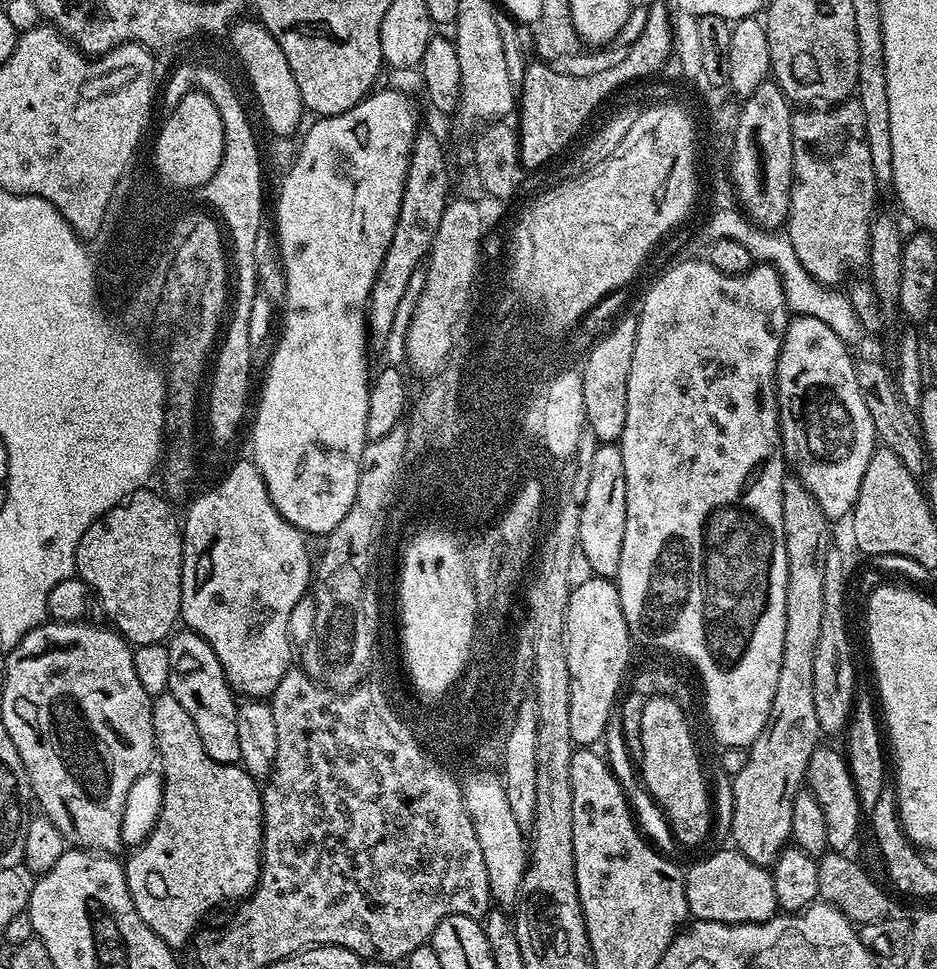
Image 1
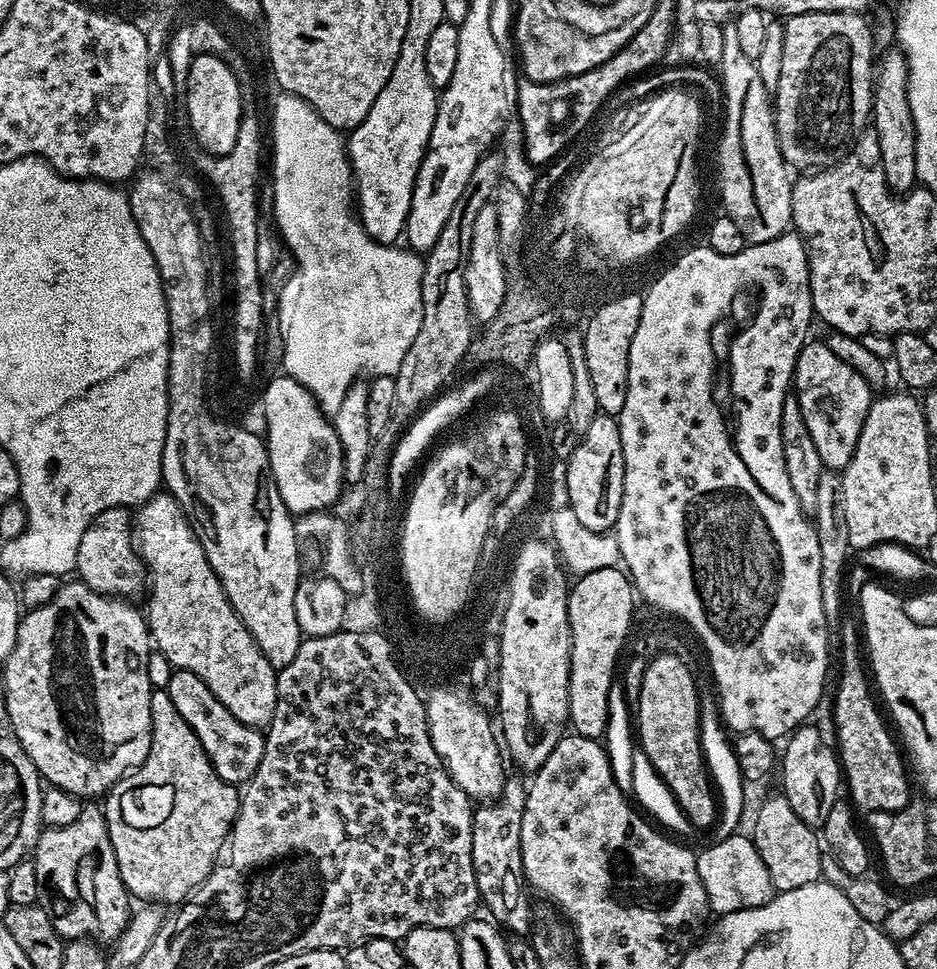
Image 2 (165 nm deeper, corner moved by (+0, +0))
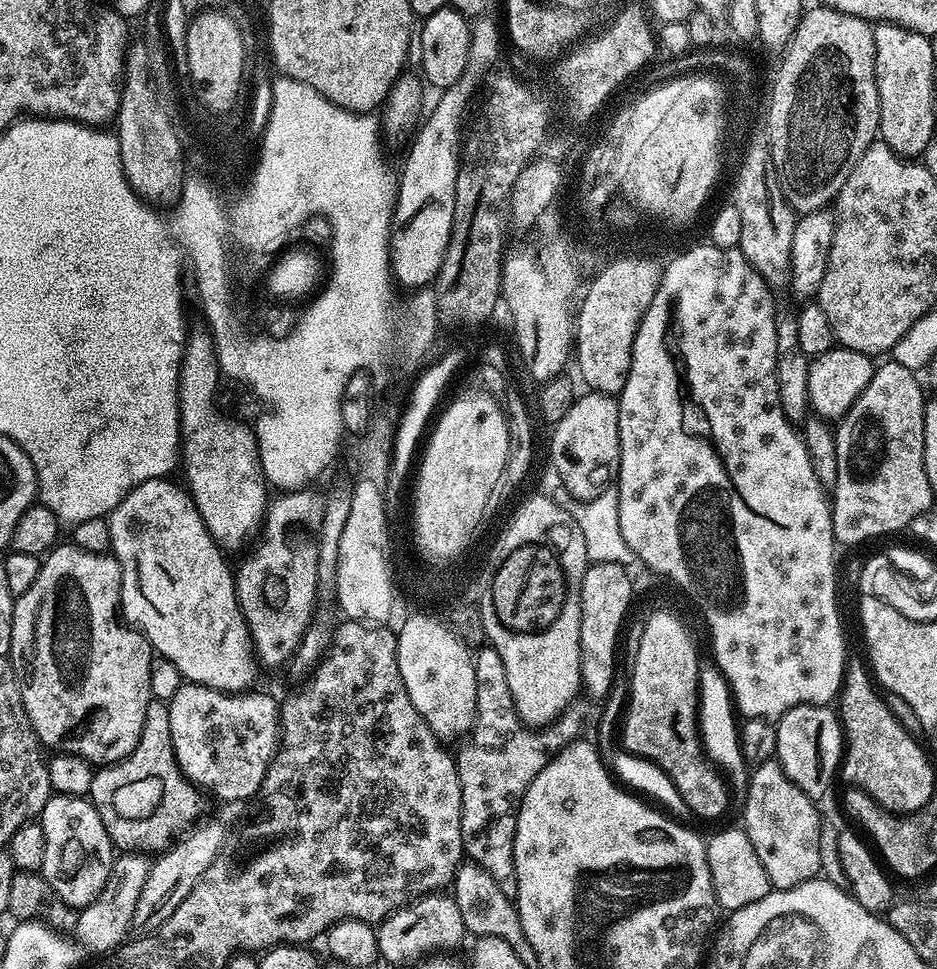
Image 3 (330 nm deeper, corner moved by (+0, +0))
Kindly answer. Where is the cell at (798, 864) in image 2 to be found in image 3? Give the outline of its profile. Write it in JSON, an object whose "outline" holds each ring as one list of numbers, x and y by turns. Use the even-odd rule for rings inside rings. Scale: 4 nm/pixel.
{"outline":[[775,759,751,769,748,790,743,793,744,821,742,827,750,838,750,846,758,854,773,889,793,888,817,879,820,871,818,838,822,817,816,813,813,797,806,795,782,770]]}

